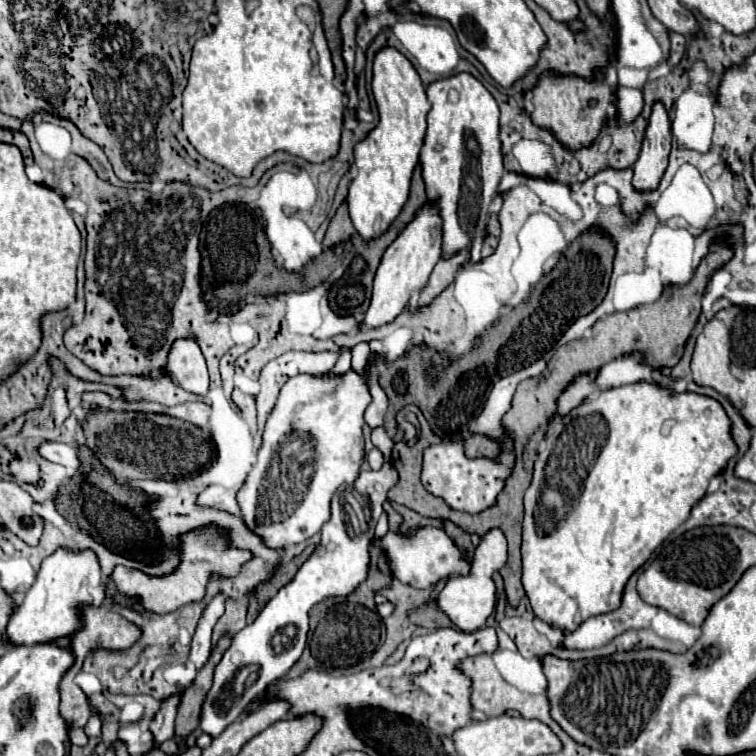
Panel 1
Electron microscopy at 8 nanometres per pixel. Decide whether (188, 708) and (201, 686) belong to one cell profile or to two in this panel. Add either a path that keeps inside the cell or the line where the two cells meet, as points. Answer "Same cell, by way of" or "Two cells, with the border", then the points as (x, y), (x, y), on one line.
Same cell, by way of (196, 697)

